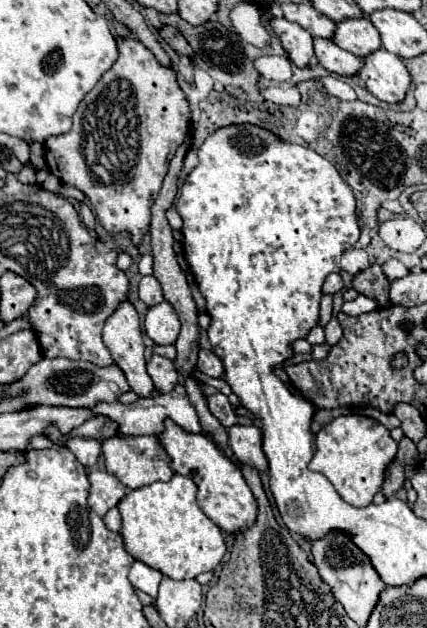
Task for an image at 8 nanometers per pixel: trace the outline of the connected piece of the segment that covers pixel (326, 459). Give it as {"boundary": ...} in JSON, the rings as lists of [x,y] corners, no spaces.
{"boundary":[[[340,415],[316,433],[316,453],[308,467],[320,471],[334,485],[338,495],[352,507],[366,507],[372,497],[382,489],[384,471],[398,453],[398,441],[390,437],[390,431],[372,417],[364,415]]]}

